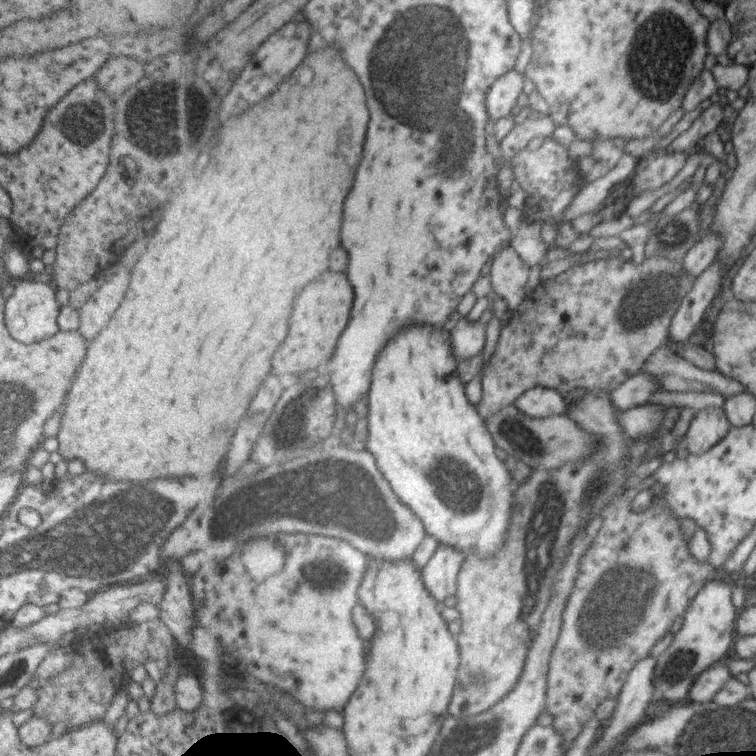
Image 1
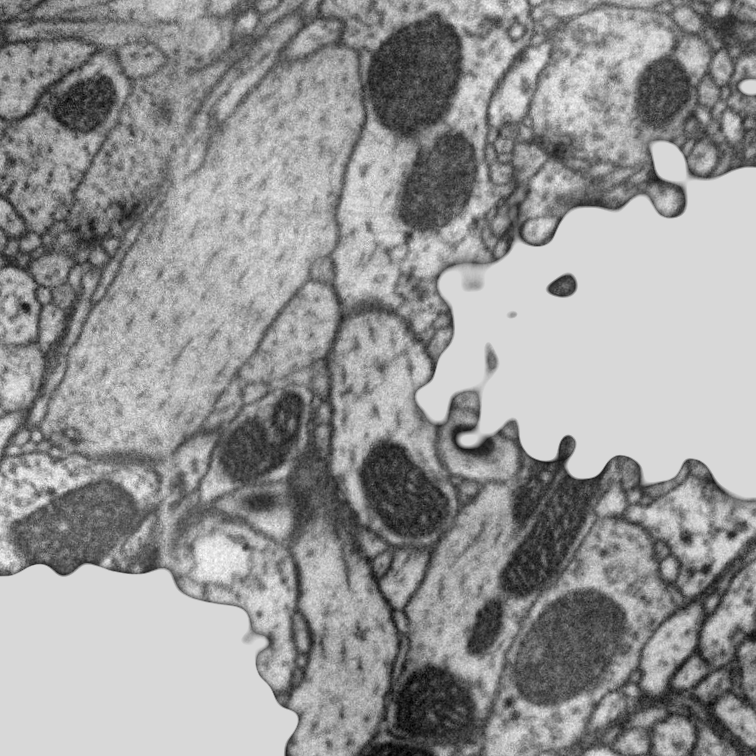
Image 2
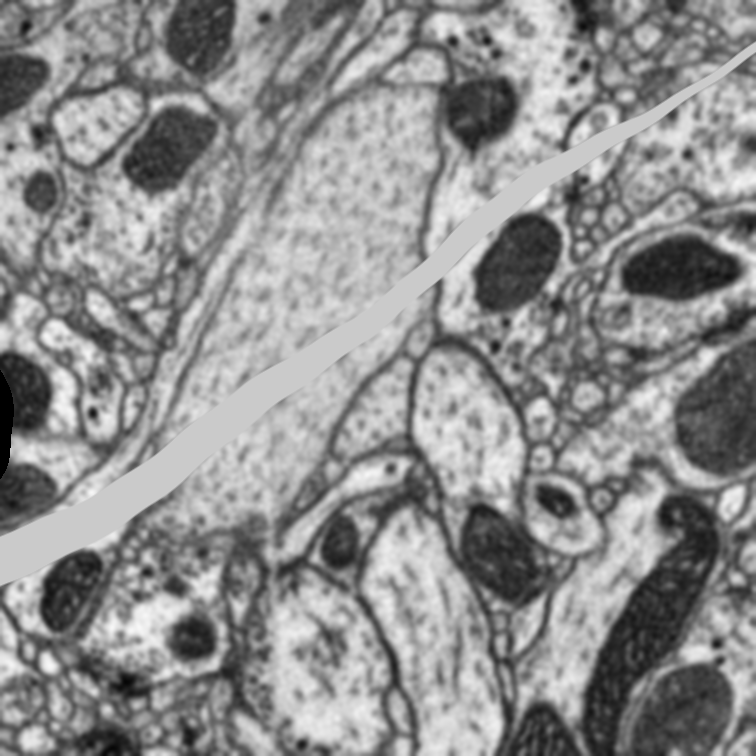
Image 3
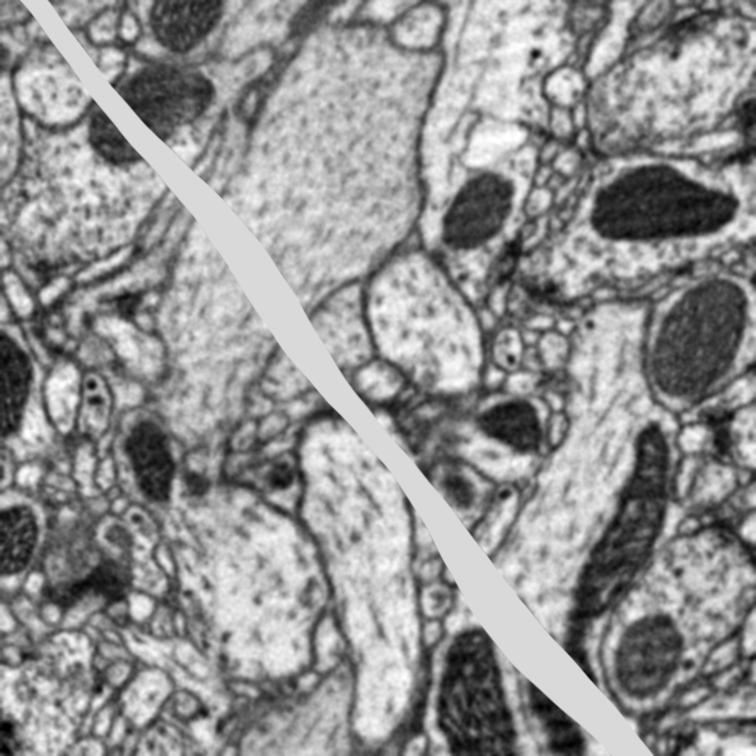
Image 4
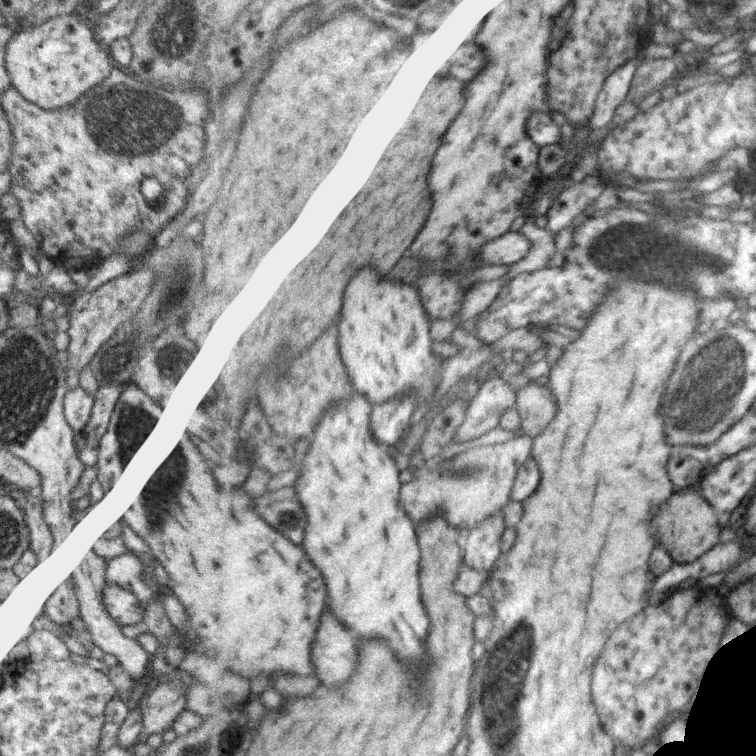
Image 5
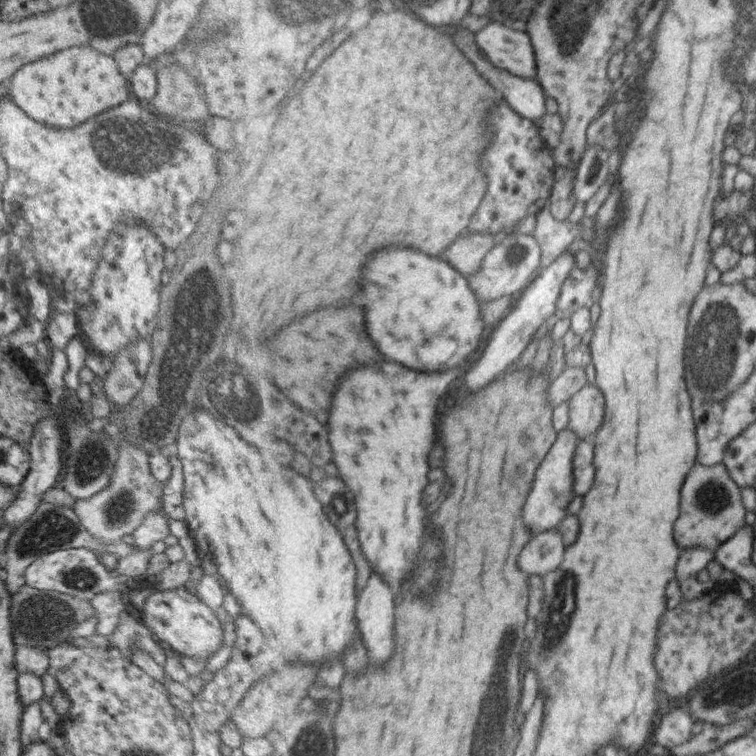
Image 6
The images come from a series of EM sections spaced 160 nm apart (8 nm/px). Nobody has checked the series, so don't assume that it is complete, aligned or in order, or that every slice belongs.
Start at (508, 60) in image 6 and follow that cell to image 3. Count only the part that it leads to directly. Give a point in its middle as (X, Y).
(425, 66)

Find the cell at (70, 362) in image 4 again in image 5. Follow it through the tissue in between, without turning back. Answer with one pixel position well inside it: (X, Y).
(78, 406)

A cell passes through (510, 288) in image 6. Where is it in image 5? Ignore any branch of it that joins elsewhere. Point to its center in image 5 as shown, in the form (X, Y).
(505, 251)

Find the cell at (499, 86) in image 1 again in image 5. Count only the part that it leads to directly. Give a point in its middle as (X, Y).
(541, 128)

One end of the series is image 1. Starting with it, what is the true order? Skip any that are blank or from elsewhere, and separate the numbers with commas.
1, 2, 3, 4, 5, 6

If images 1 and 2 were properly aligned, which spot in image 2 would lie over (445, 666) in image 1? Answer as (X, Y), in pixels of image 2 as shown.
(392, 689)

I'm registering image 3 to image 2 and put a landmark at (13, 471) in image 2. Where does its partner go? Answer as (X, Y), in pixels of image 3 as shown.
(119, 573)

